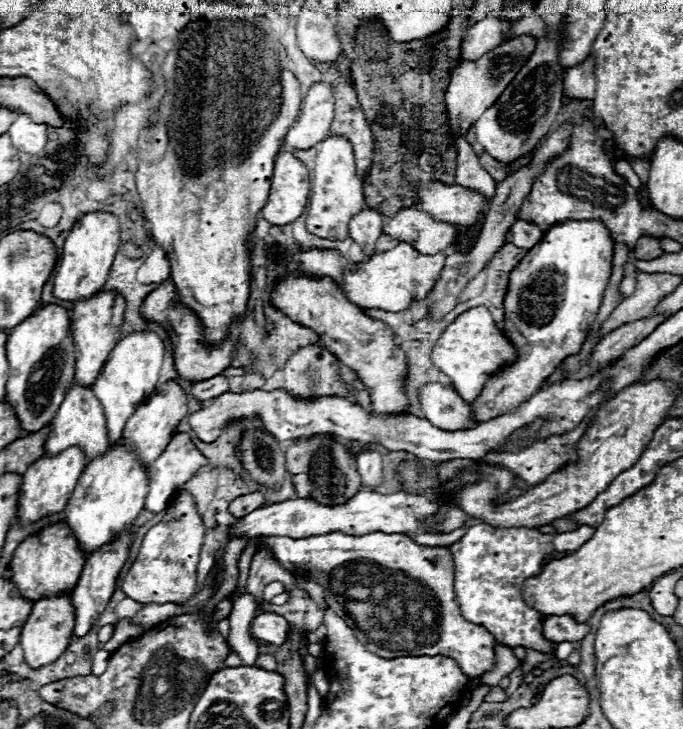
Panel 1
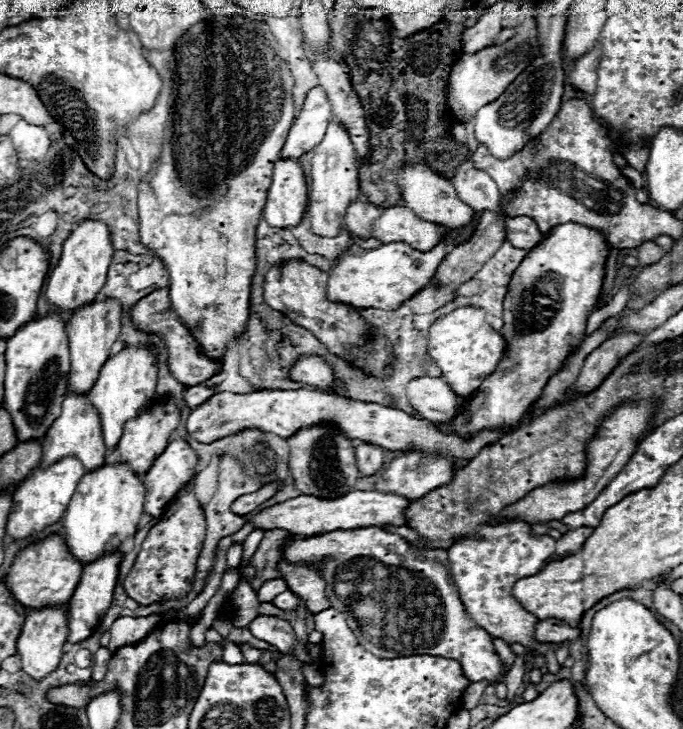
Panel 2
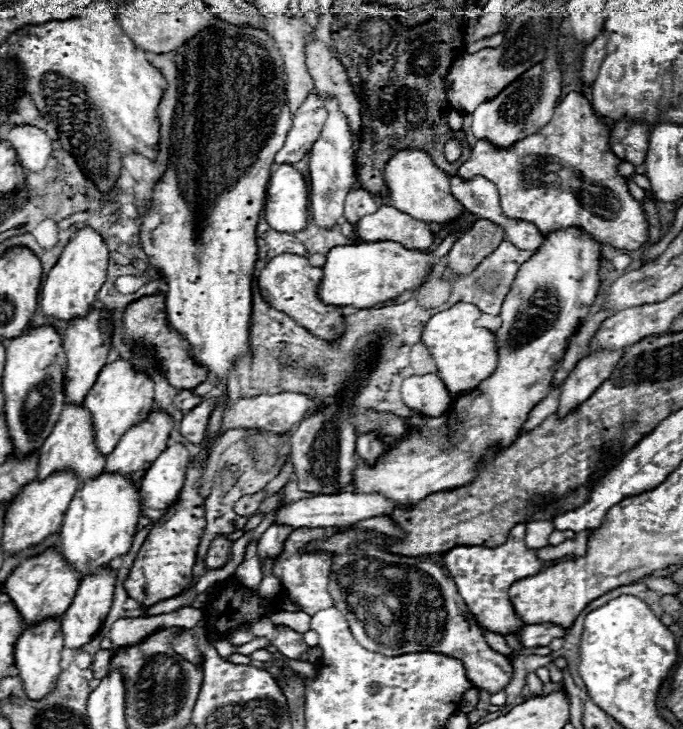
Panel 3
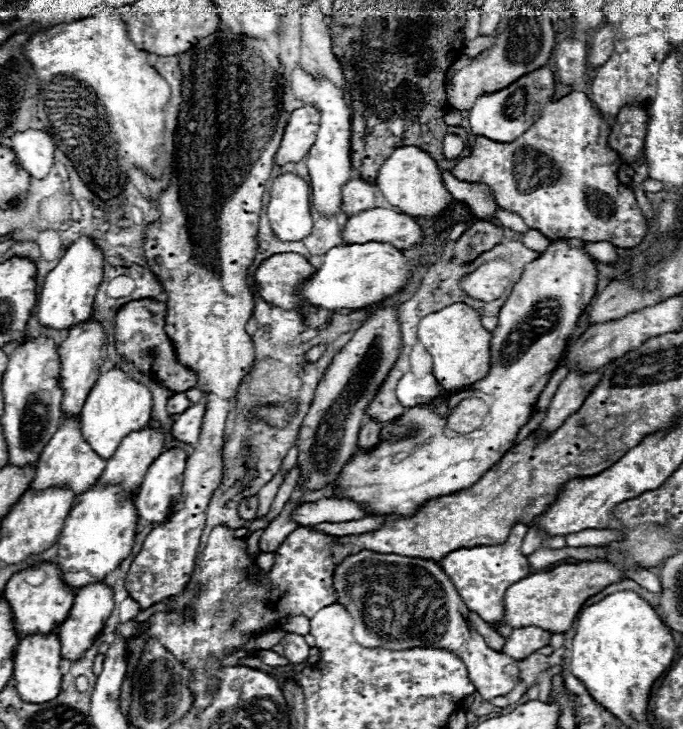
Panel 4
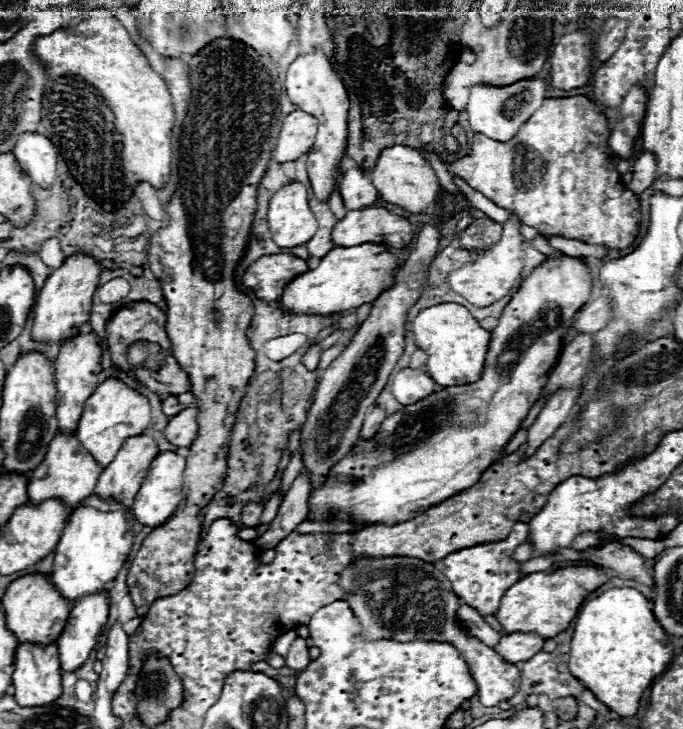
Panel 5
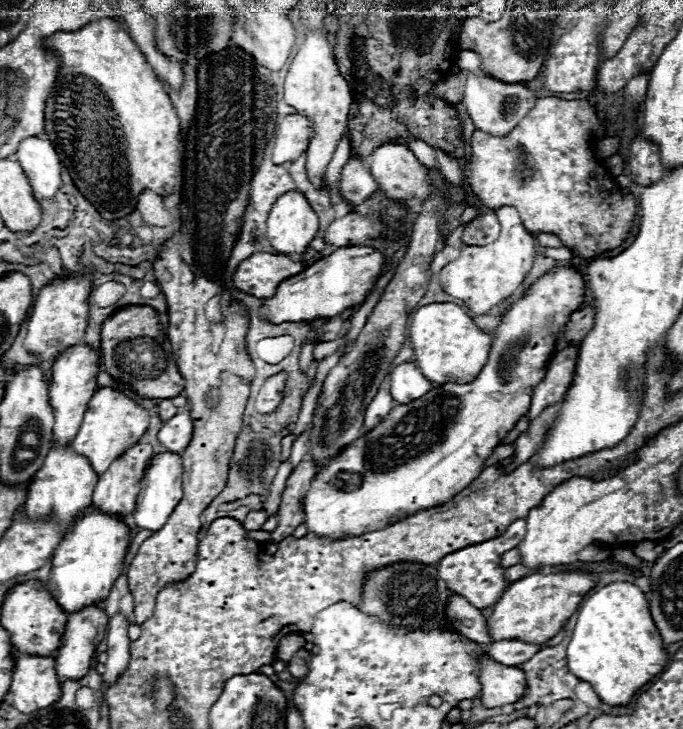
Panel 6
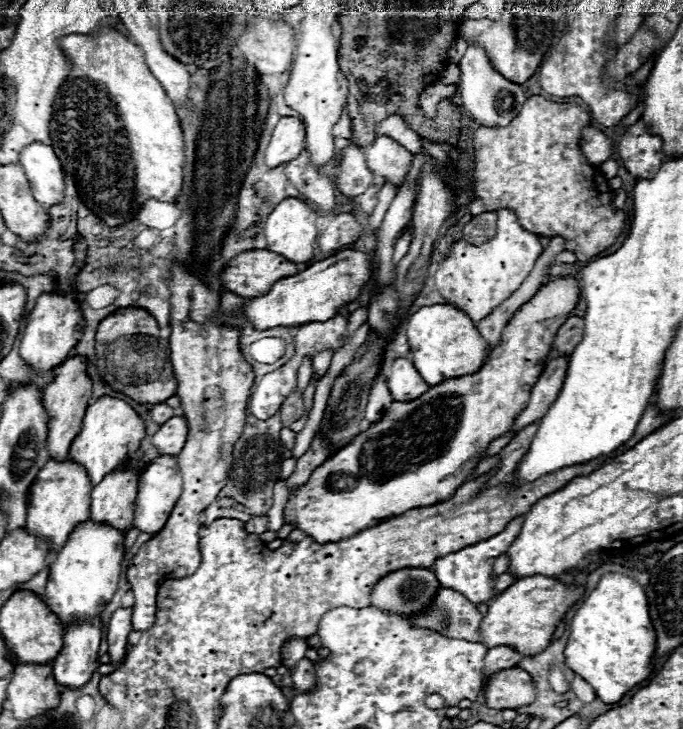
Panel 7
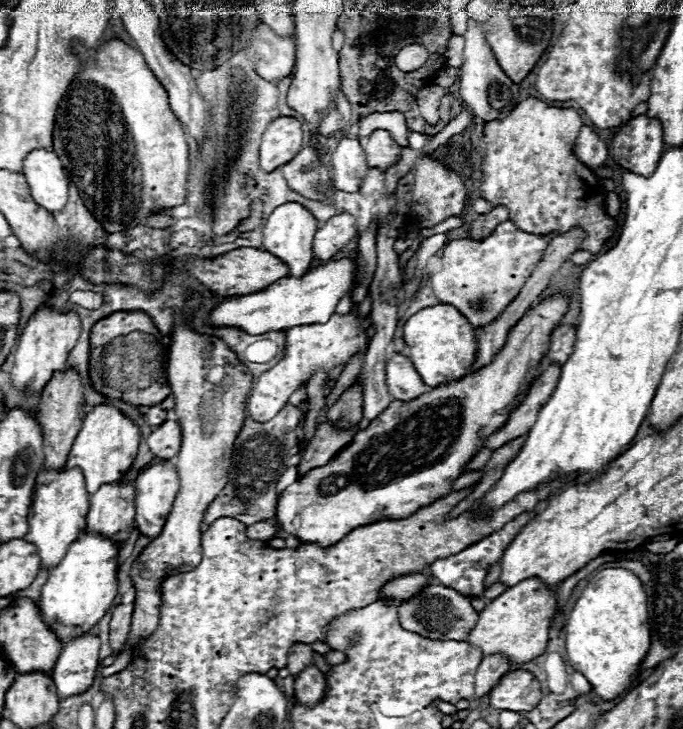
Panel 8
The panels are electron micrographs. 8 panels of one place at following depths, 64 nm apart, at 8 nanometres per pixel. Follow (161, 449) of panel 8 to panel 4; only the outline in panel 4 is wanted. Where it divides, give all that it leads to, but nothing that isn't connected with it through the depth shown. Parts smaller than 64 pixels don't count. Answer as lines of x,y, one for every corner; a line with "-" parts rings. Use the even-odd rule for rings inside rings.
194,404
190,406
186,412
182,412
180,416
176,416
176,422
172,424
172,434
176,440
186,442
186,444
196,444
198,442
198,434
202,428
202,418
204,418
204,404

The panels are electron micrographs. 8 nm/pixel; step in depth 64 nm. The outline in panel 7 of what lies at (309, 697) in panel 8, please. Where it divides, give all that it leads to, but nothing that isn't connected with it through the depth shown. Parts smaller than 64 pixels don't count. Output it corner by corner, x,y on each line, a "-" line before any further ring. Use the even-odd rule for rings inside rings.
302,658
298,662
298,668
294,668
294,672
292,672
292,678
294,678
296,690
312,690
316,686
312,662
308,658

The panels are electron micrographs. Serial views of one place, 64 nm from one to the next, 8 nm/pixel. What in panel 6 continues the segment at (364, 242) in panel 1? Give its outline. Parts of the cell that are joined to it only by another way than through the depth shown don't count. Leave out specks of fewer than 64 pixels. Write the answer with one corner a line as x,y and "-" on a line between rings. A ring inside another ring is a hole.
352,156
350,162
342,170
340,192
350,206
358,206
370,200
372,194
376,192
376,182
372,174
364,168
364,162
358,160
356,156

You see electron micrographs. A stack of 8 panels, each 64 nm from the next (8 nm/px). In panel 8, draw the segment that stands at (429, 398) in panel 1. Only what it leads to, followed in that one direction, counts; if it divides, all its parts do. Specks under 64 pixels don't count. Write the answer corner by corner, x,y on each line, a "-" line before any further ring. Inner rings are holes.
394,354
386,366
386,382
394,400
414,400
432,388
422,382
408,356

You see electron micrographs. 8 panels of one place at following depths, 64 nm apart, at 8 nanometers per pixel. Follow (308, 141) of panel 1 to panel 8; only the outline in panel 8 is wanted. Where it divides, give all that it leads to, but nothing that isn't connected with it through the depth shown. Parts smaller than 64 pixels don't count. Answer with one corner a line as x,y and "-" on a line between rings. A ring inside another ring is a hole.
280,116
264,132
260,144
260,166
266,172
292,160
302,150
302,124
296,118

